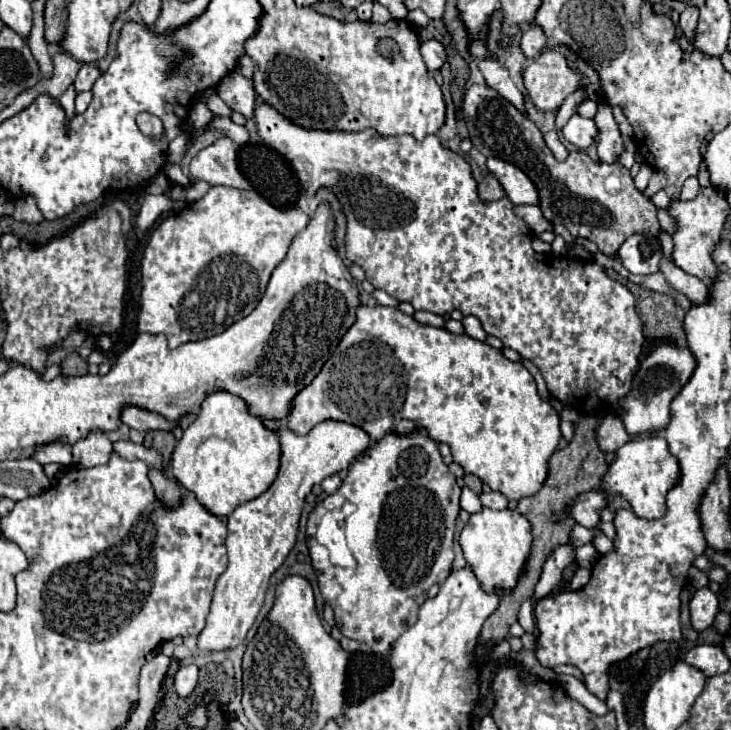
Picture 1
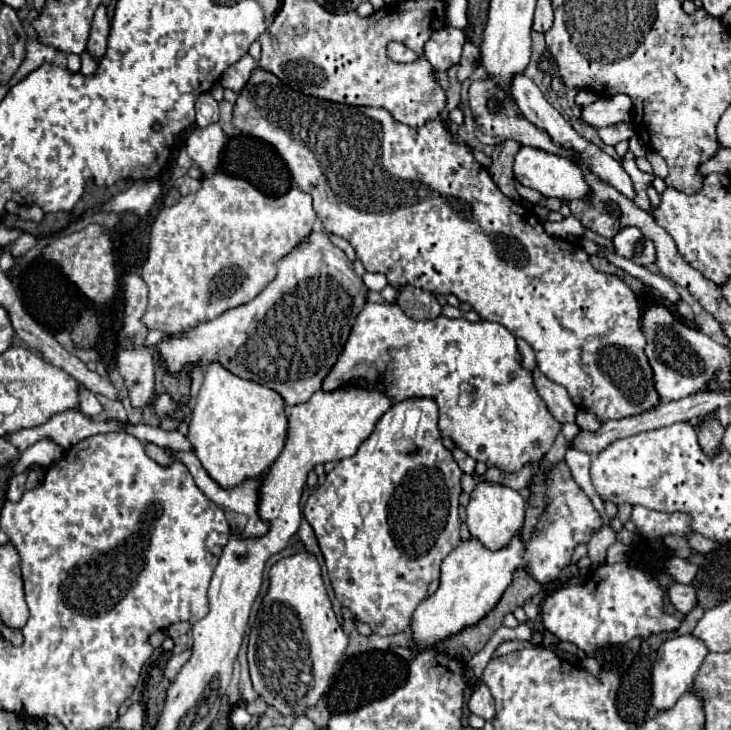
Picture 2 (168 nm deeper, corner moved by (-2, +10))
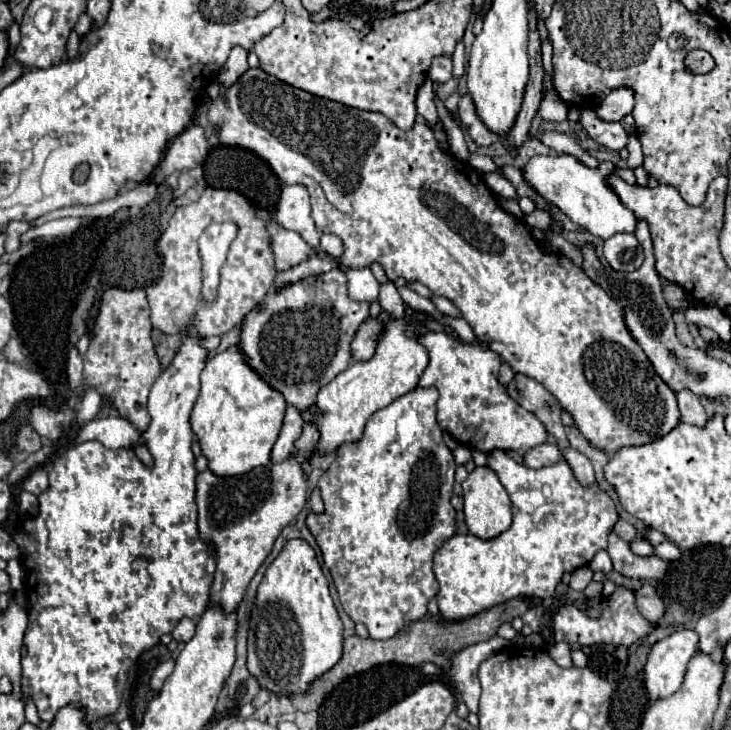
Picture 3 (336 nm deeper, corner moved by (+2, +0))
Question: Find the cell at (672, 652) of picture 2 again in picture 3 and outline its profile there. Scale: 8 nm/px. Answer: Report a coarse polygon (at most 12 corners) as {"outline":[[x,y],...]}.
{"outline":[[693,628],[655,642],[645,664],[651,700],[675,694],[699,650]]}

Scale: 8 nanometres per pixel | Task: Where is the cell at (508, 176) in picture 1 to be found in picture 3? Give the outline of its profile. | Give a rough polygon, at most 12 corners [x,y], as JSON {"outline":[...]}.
{"outline":[[535,156],[525,180],[575,224],[607,240],[637,216],[607,184],[615,166]]}

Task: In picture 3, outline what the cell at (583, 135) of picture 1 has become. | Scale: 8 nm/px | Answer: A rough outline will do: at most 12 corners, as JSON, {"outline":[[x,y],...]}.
{"outline":[[611,90],[603,98],[597,116],[617,122],[631,114],[633,90]]}

